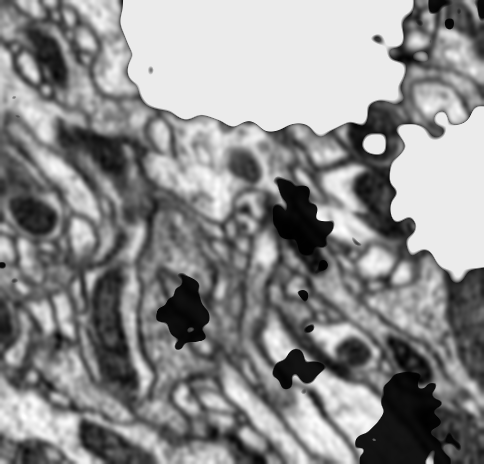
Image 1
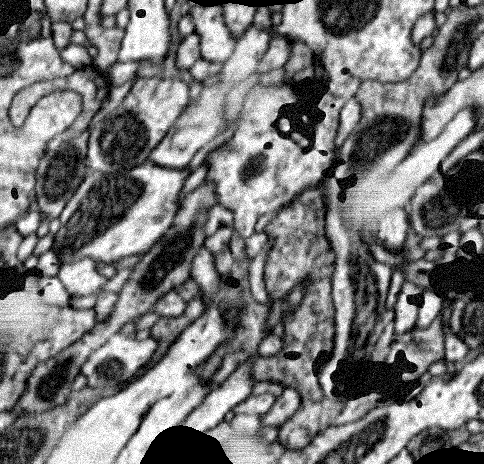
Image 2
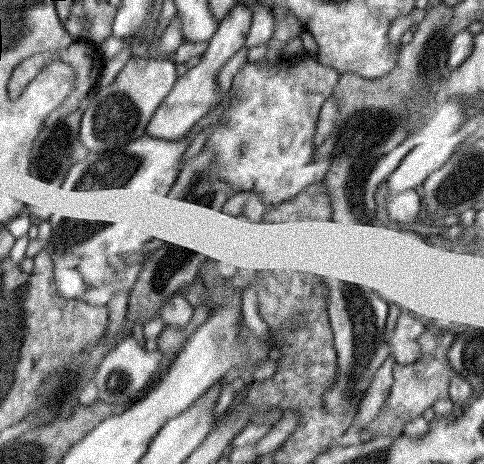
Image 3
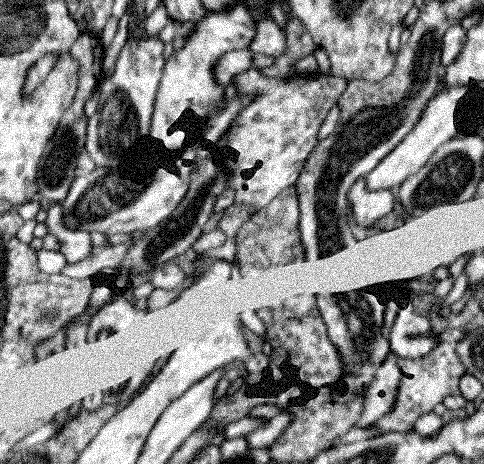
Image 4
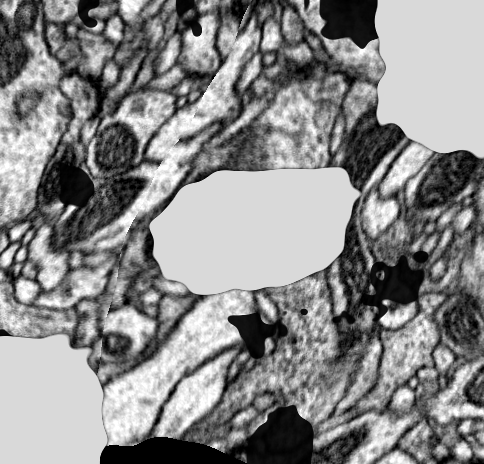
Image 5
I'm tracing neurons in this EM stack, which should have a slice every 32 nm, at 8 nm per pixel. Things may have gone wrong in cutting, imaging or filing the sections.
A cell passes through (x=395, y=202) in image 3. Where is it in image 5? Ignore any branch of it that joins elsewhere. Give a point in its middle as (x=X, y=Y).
(x=377, y=217)

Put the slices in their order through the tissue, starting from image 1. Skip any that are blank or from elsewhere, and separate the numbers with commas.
1, 2, 3, 4, 5

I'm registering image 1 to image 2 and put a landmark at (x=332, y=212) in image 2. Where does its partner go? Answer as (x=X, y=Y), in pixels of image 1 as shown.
(x=145, y=219)

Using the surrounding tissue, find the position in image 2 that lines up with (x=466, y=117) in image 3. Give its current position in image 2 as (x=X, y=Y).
(x=482, y=121)

